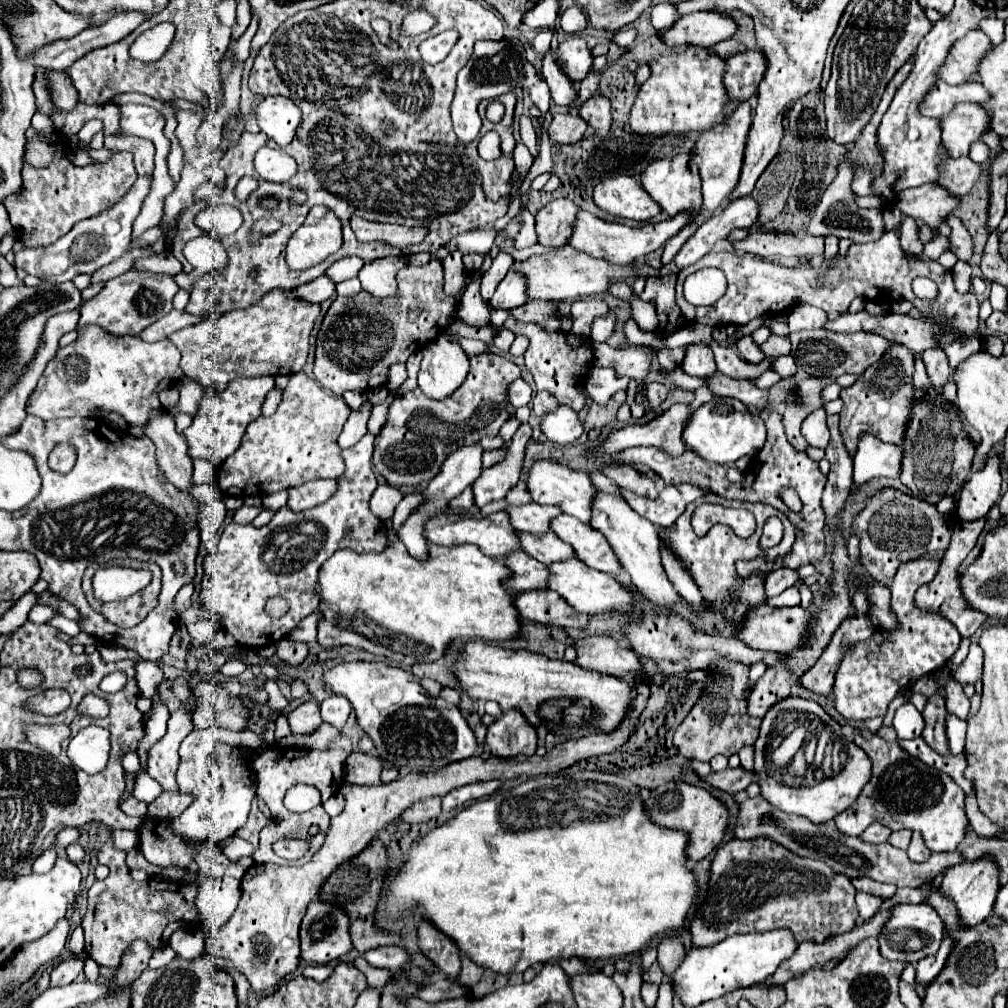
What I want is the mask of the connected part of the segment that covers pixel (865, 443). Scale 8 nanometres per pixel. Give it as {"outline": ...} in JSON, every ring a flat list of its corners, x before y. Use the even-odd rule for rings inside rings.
{"outline":[[862,436,853,459,853,468,856,488,878,476,898,478,902,470,902,448,884,444,874,436]]}

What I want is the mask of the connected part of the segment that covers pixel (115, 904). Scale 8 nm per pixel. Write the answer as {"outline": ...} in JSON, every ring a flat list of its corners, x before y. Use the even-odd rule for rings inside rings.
{"outline":[[112,838,96,852,98,864,110,868,110,874,102,882,94,882,88,890,88,912,82,918,84,928,84,950,100,966,118,968,122,952,138,938,146,938,152,948,168,944,172,932,198,924,198,914,194,908,194,896,198,884,166,882,162,878,148,878,144,882,134,882,126,866,126,852,114,848]]}

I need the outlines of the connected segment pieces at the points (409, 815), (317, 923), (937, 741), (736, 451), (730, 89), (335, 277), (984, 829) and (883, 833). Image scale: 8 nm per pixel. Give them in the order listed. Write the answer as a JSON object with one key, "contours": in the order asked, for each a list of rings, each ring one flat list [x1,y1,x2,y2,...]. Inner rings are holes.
{"contours":[[[434,796,434,798,430,798,430,800,422,800,422,802,412,804,412,806,402,814,402,820,404,820,404,822,428,822,428,820,438,818,440,812,442,812,442,808,440,808,440,798]],[[312,902,300,926,302,962,328,964,352,950,348,916,342,908,326,902]],[[940,694,932,696,926,702,926,708,922,712,926,728,922,732,922,738,926,744,936,750,938,754,948,754,948,738,946,738,946,704]],[[718,398,700,406,692,414,684,430,684,442,708,462,734,464,738,458,756,456,762,450,762,444,766,442,766,426,764,420,756,414,750,414,750,410,740,400]],[[738,52,728,60,728,72,724,74,724,86,728,98,736,104,756,94,760,76,766,72,764,56,760,52]],[[350,256,350,258,342,258,338,262,334,262,324,274,332,280,332,282,344,282,348,278,354,278,358,276,360,268,362,268,362,260,356,258,356,256]],[[966,796,966,816,972,824,972,830,978,834,978,836,994,836,994,832,1004,832,1004,828,1000,828,998,824,990,822,980,810,978,810,978,804,974,800,974,796]],[[870,824,864,832,862,832,862,842,868,842,868,844,882,844,882,842,888,842,888,836,892,832,882,826,882,824]]]}

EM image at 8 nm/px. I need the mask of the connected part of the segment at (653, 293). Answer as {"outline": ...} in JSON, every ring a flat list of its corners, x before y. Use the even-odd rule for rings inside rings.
{"outline":[[677,274,651,276,646,280,645,288,639,297,645,302,656,303,656,313,664,330,674,332,682,326,682,316,675,300]]}

